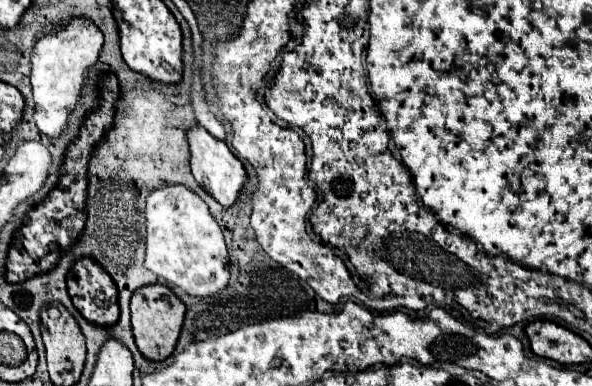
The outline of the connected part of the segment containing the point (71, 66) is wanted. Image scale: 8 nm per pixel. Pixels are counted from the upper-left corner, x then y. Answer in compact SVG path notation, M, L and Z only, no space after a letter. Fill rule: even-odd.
M74 18L62 30L40 38L32 52L32 90L36 112L34 120L42 134L48 138L60 138L68 128L68 118L76 110L82 98L82 88L88 78L90 66L94 66L102 52L102 32L90 24L90 20Z

